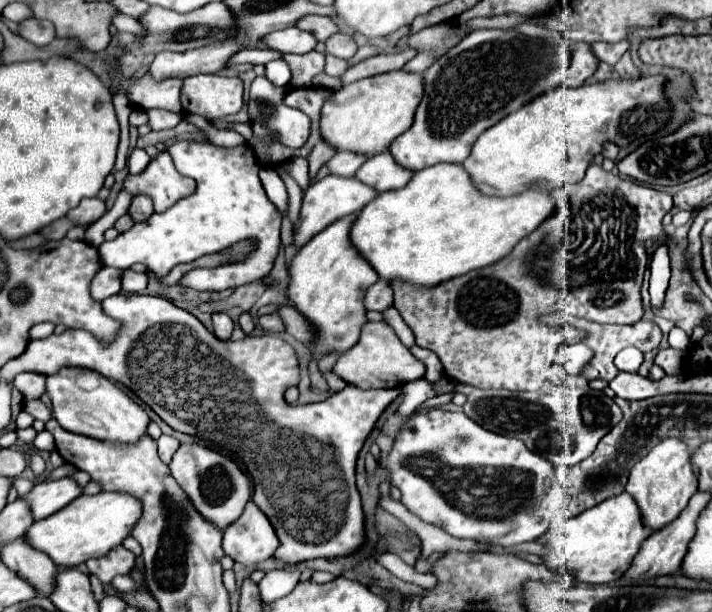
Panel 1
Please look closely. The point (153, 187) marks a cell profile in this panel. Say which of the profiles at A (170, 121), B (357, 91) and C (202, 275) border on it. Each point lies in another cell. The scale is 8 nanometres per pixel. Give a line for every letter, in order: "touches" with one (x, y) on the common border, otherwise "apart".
A: apart
B: apart
C: touches (182, 174)

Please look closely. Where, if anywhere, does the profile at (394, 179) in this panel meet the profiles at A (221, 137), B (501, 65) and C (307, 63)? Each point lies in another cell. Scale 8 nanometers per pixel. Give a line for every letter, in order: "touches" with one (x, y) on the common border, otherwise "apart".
A: apart
B: touches (397, 163)
C: apart

